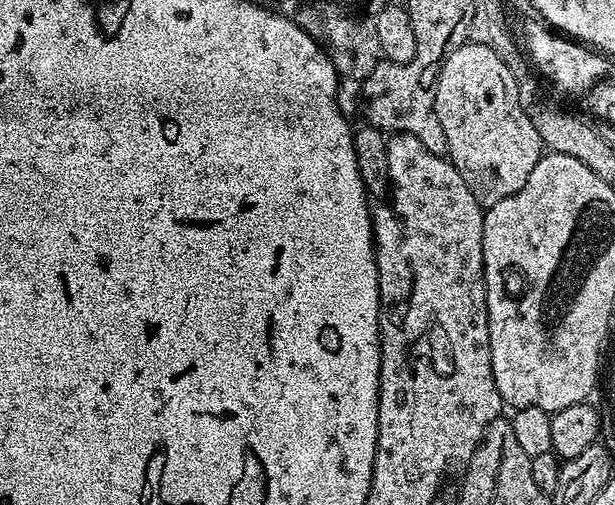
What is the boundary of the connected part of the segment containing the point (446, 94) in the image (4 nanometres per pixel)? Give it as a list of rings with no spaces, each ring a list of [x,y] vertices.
[[[474,44],[460,45],[457,49],[450,49],[445,55],[445,61],[441,64],[441,70],[437,76],[437,86],[435,87],[435,111],[439,115],[439,124],[443,126],[443,135],[447,135],[447,147],[449,148],[447,157],[452,161],[454,167],[459,171],[459,175],[463,175],[463,183],[467,183],[467,187],[471,191],[471,195],[475,195],[475,199],[482,207],[488,207],[499,203],[503,199],[507,199],[507,195],[515,195],[515,191],[519,191],[519,187],[523,187],[523,183],[527,183],[527,179],[531,175],[531,171],[535,171],[535,163],[539,163],[539,159],[543,156],[543,133],[539,128],[538,122],[534,120],[531,113],[525,110],[526,102],[523,100],[518,87],[515,76],[509,72],[507,63],[499,59],[499,55],[491,49]]]

